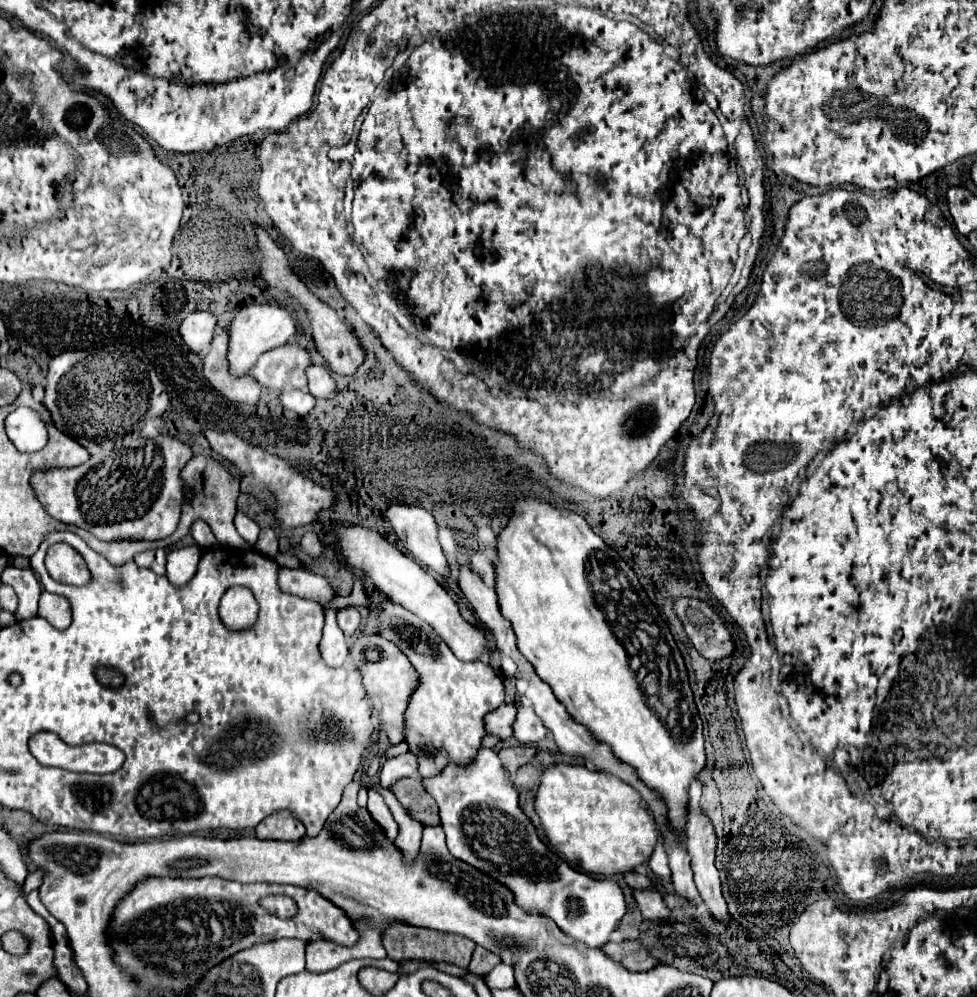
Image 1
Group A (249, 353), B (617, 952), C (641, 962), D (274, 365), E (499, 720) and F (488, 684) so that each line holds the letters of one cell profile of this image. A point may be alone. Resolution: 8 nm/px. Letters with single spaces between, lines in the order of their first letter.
A
B C
D
E
F

